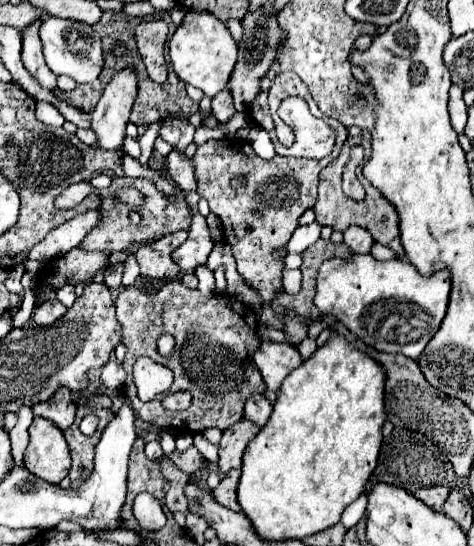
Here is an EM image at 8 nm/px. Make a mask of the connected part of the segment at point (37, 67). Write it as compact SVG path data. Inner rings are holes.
M39 22L29 24L23 30L23 64L27 72L47 90L55 90L55 74L47 68L43 58L43 46L39 40Z

